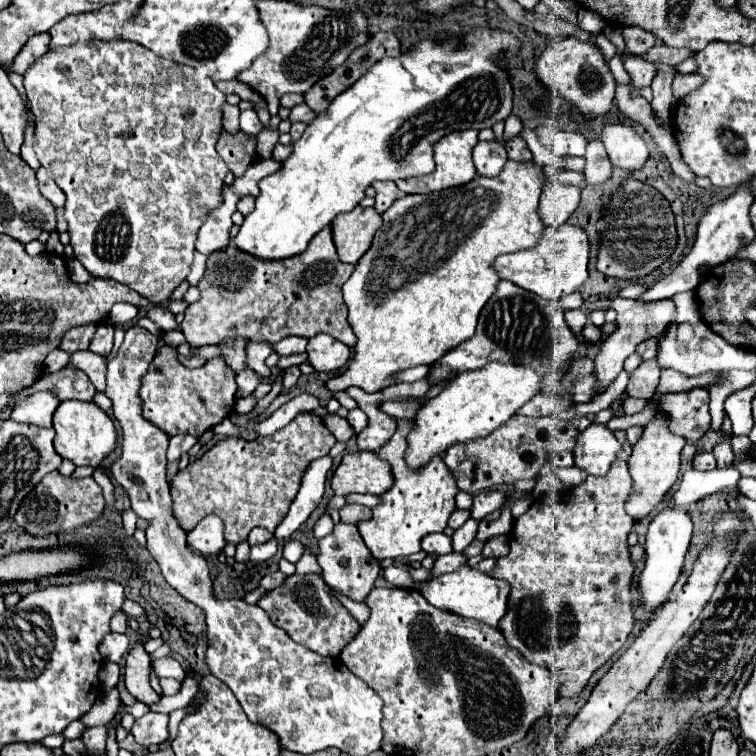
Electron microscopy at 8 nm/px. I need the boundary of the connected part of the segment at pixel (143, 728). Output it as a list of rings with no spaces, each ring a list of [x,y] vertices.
[[[152,712],[144,714],[142,718],[135,721],[132,736],[140,746],[146,746],[146,748],[156,748],[156,746],[168,742],[170,740],[168,716],[152,714]]]

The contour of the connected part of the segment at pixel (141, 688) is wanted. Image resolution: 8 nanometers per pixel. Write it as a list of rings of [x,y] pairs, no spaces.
[[[140,642],[130,650],[126,656],[126,666],[124,666],[124,680],[128,692],[144,704],[154,704],[160,700],[160,696],[152,690],[150,686],[150,656],[144,650]]]

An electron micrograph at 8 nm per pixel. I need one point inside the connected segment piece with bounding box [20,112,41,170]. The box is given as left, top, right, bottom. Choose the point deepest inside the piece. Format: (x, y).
(28, 154)

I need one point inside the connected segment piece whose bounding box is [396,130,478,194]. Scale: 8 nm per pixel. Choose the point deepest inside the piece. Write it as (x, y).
(453, 154)

